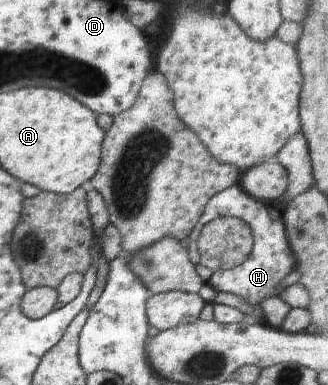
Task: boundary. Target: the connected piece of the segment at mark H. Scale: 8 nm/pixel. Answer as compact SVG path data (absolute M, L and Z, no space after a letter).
M240 184L232 185L208 200L202 216L200 216L196 226L190 232L185 245L192 264L198 265L200 262L197 240L202 227L219 216L238 217L248 224L252 231L253 246L250 256L242 264L233 269L213 272L208 284L217 292L230 293L238 296L238 298L242 298L256 312L262 312L260 302L264 298L270 298L270 296L282 296L282 292L288 287L282 288L279 287L279 284L296 268L296 258L294 258L294 254L290 250L290 244L288 244L285 224L282 218L273 220L268 214L266 204L244 192Z

